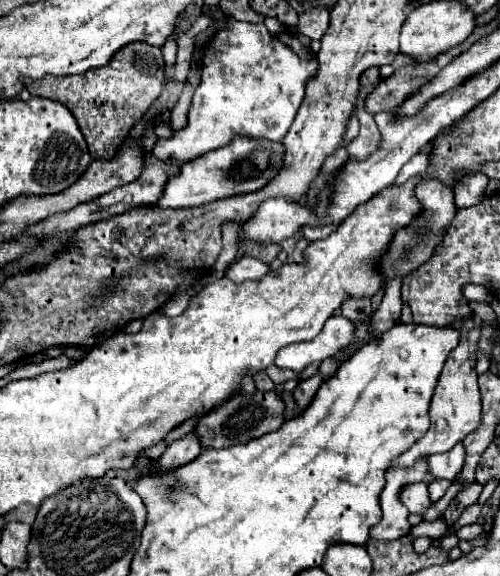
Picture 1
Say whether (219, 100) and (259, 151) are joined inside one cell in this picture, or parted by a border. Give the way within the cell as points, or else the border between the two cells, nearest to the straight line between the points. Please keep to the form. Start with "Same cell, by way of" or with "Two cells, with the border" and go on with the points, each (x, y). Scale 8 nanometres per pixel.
Two cells, with the border (181, 163), (198, 159), (198, 156), (203, 156), (218, 150), (218, 148), (229, 146), (235, 139), (269, 140), (275, 143), (282, 141)

